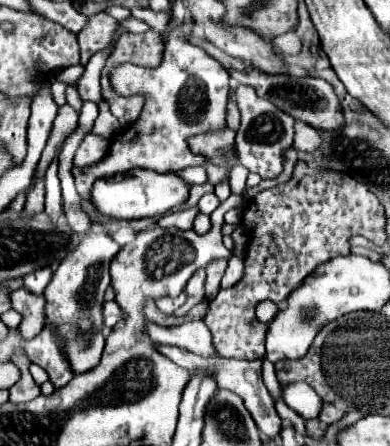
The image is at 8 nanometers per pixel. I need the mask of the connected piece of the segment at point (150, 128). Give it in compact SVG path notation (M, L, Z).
M185 23L169 31L163 61L157 69L143 69L131 63L119 65L111 73L111 85L121 95L145 95L145 107L137 123L129 129L121 131L111 143L109 157L101 159L95 165L85 169L73 167L75 185L83 199L83 207L91 207L89 203L89 187L99 177L109 177L119 171L129 171L133 167L142 167L157 172L181 171L185 167L203 165L207 167L201 155L193 155L187 147L187 137L197 135L201 131L225 127L225 105L229 93L229 73L215 61L205 55L199 47L191 45L187 37L191 35L193 23Z

